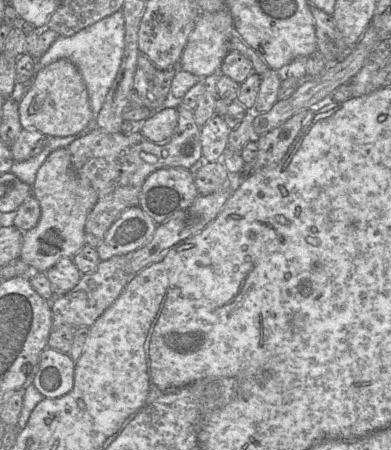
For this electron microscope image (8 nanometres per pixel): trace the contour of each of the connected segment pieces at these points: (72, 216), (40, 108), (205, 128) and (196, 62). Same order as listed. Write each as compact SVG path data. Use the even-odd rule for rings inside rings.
M67 148L52 152L37 172L32 194L39 201L41 217L38 224L23 234L20 259L29 265L31 271L46 273L61 258L73 258L85 245L85 222L98 200L98 194L86 178L80 178L73 169Z
M65 58L47 65L35 74L32 86L19 102L18 111L22 129L35 130L54 137L75 135L92 118L86 85L74 64Z
M216 115L201 127L202 157L207 162L221 161L231 131L224 118Z
M228 8L216 13L201 12L188 38L178 68L201 78L215 73L220 74L222 62L230 52L229 42L233 26L233 17Z

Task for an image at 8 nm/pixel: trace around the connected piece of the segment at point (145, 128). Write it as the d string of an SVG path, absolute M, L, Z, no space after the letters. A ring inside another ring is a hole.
M168 103L141 123L141 133L154 143L167 142L178 125L176 104Z

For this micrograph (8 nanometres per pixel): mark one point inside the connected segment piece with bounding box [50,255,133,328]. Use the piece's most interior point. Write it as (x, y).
(81, 307)

